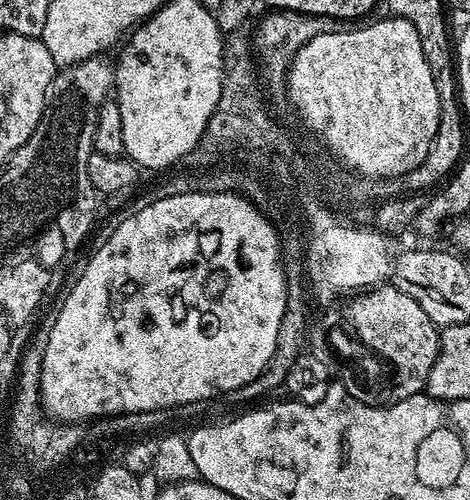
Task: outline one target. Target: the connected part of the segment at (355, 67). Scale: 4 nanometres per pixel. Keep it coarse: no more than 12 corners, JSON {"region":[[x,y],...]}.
{"region":[[399,18],[318,34],[286,74],[349,164],[426,158],[440,99]]}

